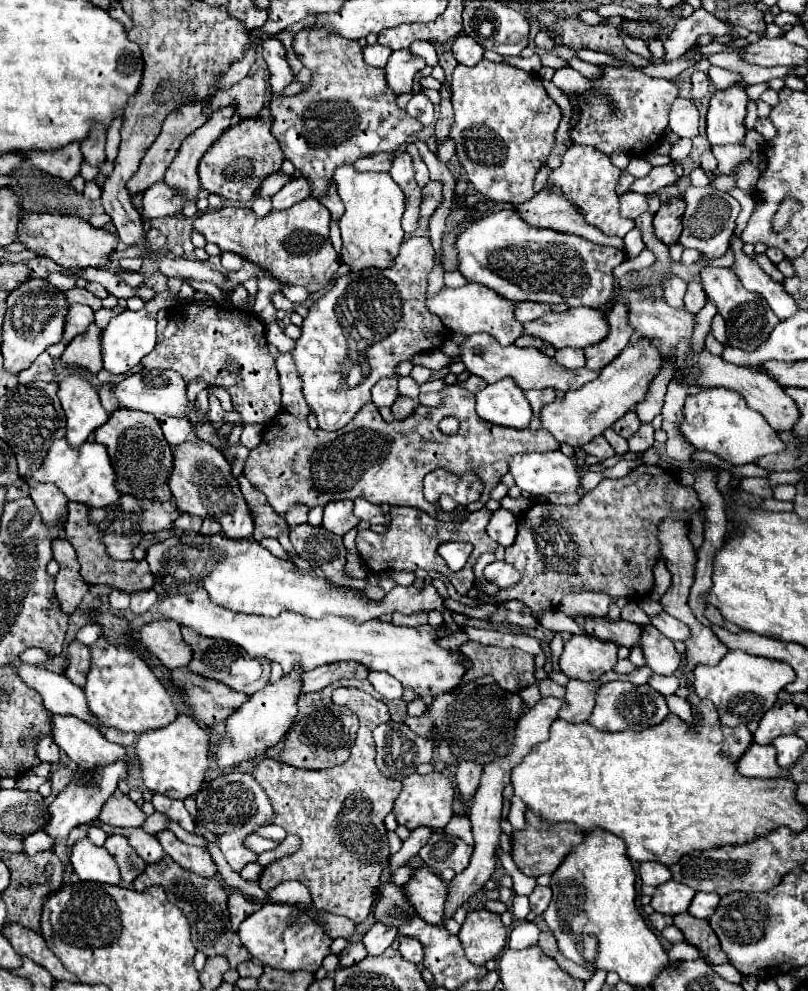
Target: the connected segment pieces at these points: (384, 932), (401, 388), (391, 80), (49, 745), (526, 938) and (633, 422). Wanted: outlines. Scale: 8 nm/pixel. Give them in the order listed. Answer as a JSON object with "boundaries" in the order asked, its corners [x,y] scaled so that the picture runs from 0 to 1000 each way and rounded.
{"boundaries":[[[[463,932],[453,942],[450,942],[450,955],[455,957],[455,963],[468,965],[473,963],[490,947],[490,936],[475,936],[475,932]]],[[[500,379],[500,381],[493,383],[493,398],[502,400],[502,402],[510,402],[510,404],[517,404],[520,390],[510,379]]],[[[490,50],[485,52],[485,57],[480,59],[478,65],[478,81],[480,87],[485,89],[485,93],[490,97],[510,93],[510,83],[515,73],[520,73],[525,69],[525,61],[515,54],[510,54],[507,50]]],[[[54,745],[50,751],[47,751],[47,765],[52,765],[52,769],[62,769],[62,771],[72,771],[74,769],[74,755],[69,755],[69,751],[64,749],[64,745]]],[[[644,930],[634,940],[631,940],[631,951],[629,957],[634,959],[646,959],[653,955],[666,953],[666,945],[668,945],[668,936],[661,930]]],[[[777,416],[775,420],[770,420],[757,432],[770,440],[770,442],[780,442],[787,434],[790,434],[790,430],[792,430],[792,424],[790,424],[790,420],[787,420],[787,416]]]]}

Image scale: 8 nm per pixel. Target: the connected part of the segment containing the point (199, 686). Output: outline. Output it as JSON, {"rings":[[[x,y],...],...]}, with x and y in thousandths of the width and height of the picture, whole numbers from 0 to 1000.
{"rings":[[[233,674],[213,676],[210,686],[228,696],[233,718],[255,733],[277,729],[307,706],[300,698],[287,698],[280,690],[267,690],[267,686],[252,686],[252,682],[243,682]]]}

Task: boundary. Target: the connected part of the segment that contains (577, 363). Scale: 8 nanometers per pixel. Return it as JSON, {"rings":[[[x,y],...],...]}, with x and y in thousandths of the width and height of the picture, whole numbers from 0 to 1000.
{"rings":[[[693,351],[688,353],[688,365],[703,373],[710,373],[710,371],[720,371],[725,367],[725,361],[723,361],[723,355],[718,351]]]}

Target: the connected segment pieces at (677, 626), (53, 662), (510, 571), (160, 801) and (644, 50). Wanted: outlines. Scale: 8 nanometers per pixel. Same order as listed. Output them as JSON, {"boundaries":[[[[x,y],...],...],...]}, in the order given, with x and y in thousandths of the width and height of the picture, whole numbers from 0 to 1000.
{"boundaries":[[[[817,618],[817,622],[807,622],[804,624],[807,626],[807,630],[822,640],[822,642],[827,642],[829,646],[849,646],[851,642],[854,642],[854,636],[851,636],[851,632],[847,630],[847,628],[842,628],[842,626],[837,626],[837,624],[832,624],[832,622],[827,622],[824,618]]],[[[57,658],[57,662],[59,662],[59,666],[50,668],[47,672],[50,674],[59,674],[62,678],[79,680],[79,674],[84,672],[84,662],[79,662],[79,660],[64,660],[64,658]]],[[[619,565],[619,567],[609,567],[599,573],[599,583],[601,583],[601,587],[614,589],[616,593],[631,593],[644,585],[644,579],[636,571]]],[[[193,801],[193,803],[188,805],[188,811],[191,811],[191,815],[193,815],[196,819],[200,819],[200,821],[205,821],[210,827],[220,829],[230,840],[240,840],[240,827],[238,827],[238,823],[233,821],[233,817],[228,815],[228,809],[225,809],[225,807],[210,807],[210,805],[205,805],[205,803]]],[[[772,35],[771,40],[774,46],[781,52],[791,54],[803,61],[807,59],[807,54],[802,49],[802,44],[797,40],[790,38],[780,38],[778,36],[775,35]]]]}

